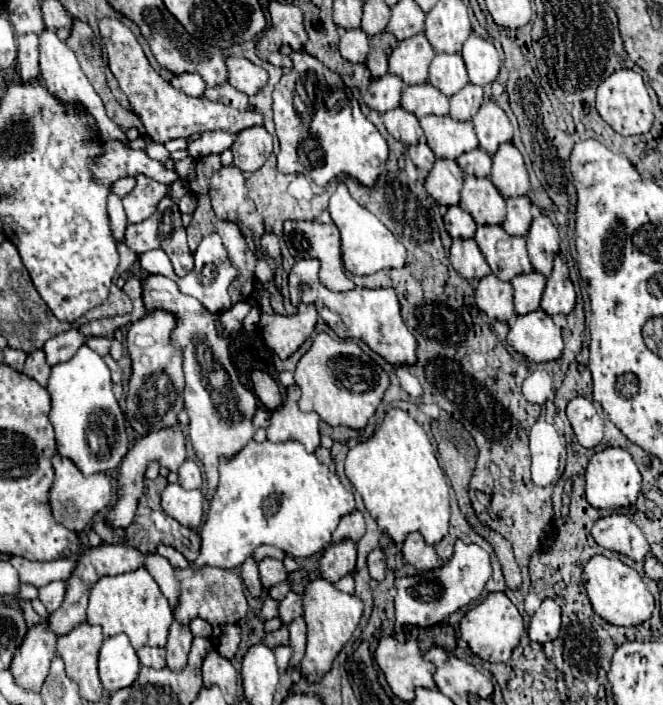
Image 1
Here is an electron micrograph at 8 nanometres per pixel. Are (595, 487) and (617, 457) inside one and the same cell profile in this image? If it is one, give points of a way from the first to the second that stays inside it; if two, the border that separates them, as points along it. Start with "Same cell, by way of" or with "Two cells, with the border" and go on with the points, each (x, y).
Same cell, by way of (605, 461)

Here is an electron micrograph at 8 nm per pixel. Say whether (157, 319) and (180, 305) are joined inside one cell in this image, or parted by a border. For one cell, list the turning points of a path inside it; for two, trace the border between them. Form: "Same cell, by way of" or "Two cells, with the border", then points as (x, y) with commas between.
Two cells, with the border (149, 311), (153, 309), (167, 310), (178, 317), (179, 324), (175, 331), (172, 332), (171, 339), (173, 345), (183, 350), (183, 368)

